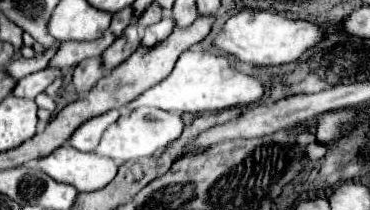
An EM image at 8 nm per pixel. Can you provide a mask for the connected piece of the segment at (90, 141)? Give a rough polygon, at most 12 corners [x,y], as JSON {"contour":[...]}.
{"contour":[[111,109],[79,125],[69,145],[93,151],[103,131],[119,119]]}

